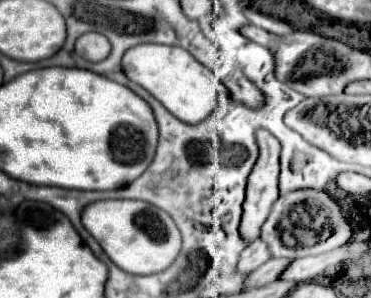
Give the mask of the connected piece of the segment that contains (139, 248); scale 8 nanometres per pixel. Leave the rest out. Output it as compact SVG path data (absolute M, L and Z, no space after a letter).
M97 200L81 212L81 222L85 230L99 242L103 252L125 272L129 274L155 274L173 264L181 250L181 234L167 212L143 200Z

